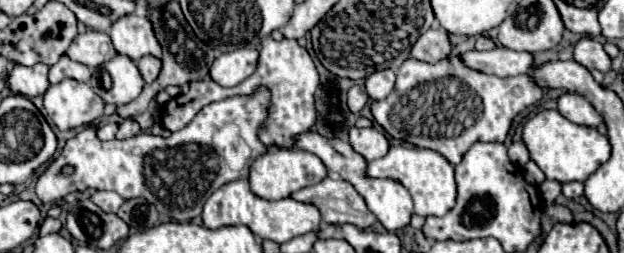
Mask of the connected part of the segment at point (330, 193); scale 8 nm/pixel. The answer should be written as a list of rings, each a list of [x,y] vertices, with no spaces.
[[[324,178],[314,186],[294,192],[292,198],[314,204],[320,210],[322,220],[328,224],[354,224],[356,228],[364,230],[376,221],[364,198],[346,180]]]

